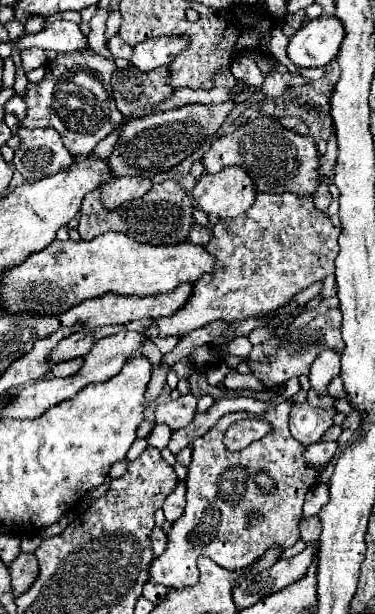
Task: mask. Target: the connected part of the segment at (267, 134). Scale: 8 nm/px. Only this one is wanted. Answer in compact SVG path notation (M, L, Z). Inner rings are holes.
M260 116L236 132L218 138L202 158L204 170L216 174L226 166L240 166L254 180L258 192L294 192L294 194L314 194L320 176L318 176L318 148L314 138L300 136L292 130L282 128L270 116Z

